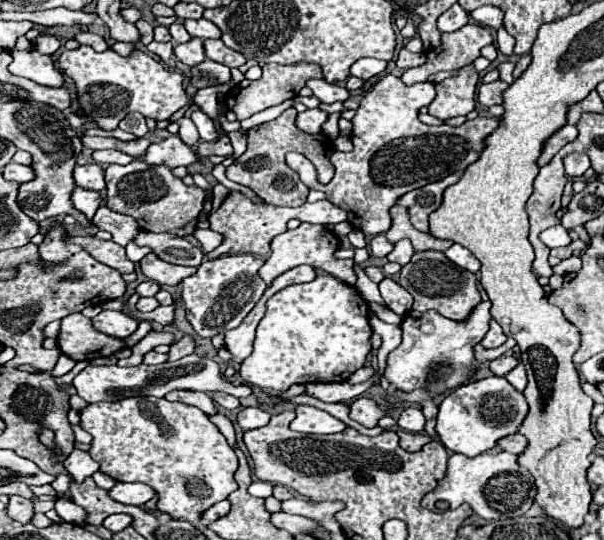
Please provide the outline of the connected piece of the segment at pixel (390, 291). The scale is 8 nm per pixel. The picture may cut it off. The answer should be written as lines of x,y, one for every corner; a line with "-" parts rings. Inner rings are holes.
384,278
384,280
378,284
378,288
380,288
380,294
382,294
386,306
388,306
392,312
404,316
404,314
412,308
412,296
410,296
410,292
404,290
396,280

